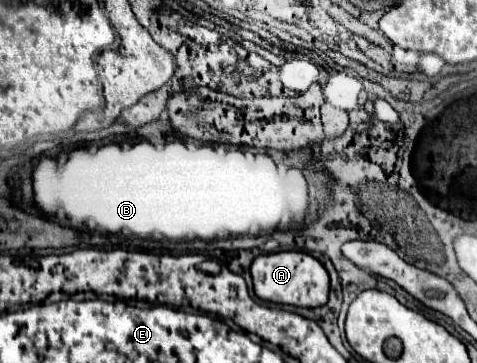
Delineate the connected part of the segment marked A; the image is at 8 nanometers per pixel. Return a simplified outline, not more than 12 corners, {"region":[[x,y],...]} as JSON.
{"region":[[303,251],[251,263],[261,301],[315,309],[329,299],[329,275]]}

